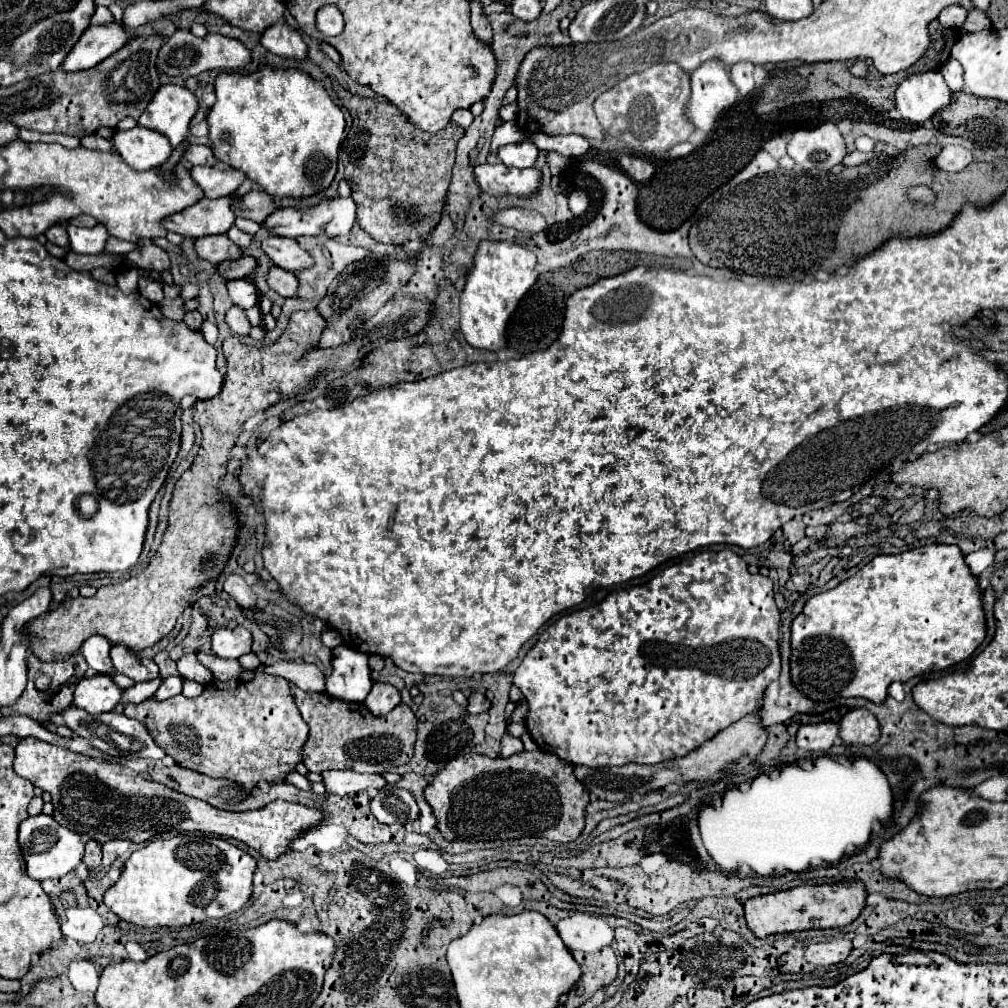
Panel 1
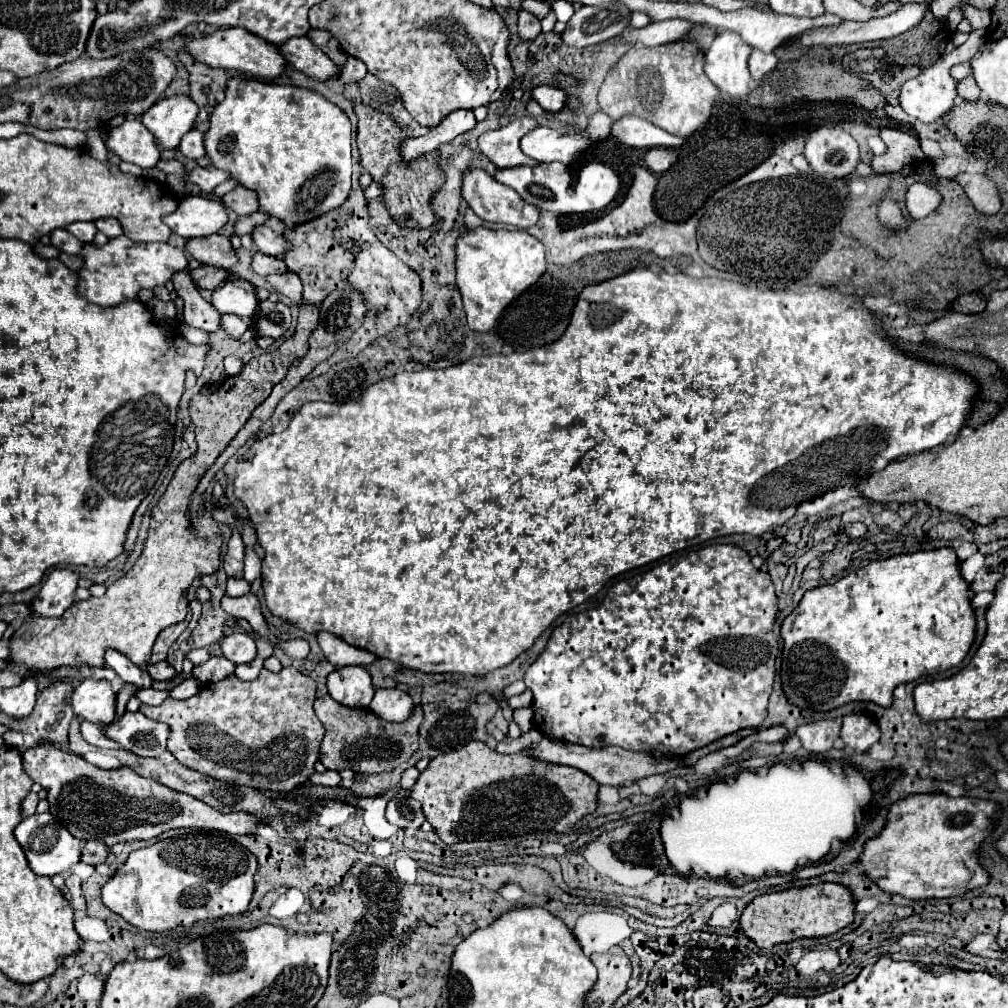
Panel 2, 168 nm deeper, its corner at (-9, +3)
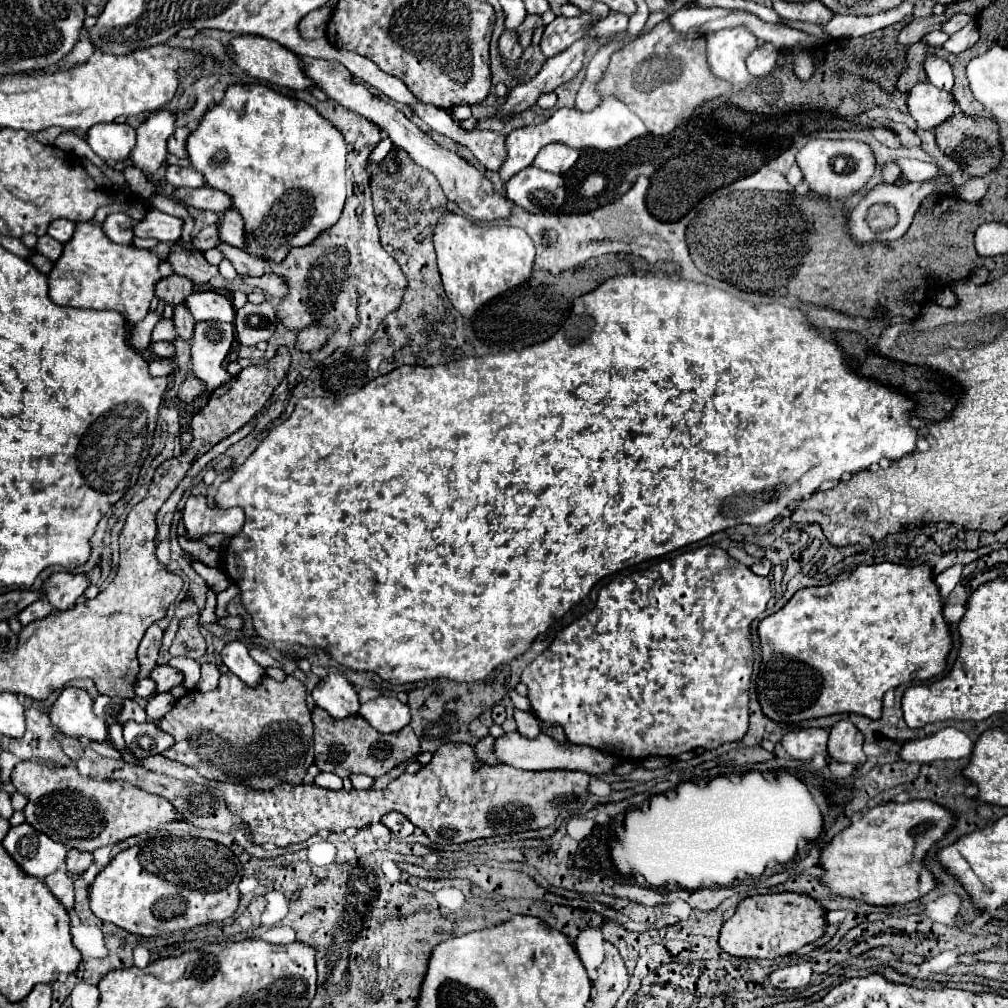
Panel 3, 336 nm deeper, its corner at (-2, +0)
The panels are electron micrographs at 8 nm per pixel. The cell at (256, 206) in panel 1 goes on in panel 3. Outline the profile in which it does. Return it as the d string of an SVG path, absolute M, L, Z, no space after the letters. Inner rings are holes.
M198 187L198 189L176 189L174 199L178 199L184 205L194 205L196 209L210 209L216 213L224 213L228 209L232 209L232 199L212 187Z

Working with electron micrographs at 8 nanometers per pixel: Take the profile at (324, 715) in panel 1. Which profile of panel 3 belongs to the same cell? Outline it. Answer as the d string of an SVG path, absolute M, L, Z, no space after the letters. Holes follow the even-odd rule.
M312 709L312 723L314 723L314 751L316 751L316 765L320 771L336 773L338 777L346 779L352 773L364 773L368 777L382 777L390 769L394 769L402 761L410 761L420 753L418 739L414 731L408 727L400 729L400 733L378 733L364 717L350 715L344 719L330 717L324 709Z

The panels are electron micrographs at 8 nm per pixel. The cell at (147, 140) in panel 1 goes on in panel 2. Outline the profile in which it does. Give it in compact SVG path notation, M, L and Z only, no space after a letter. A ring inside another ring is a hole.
M139 118L125 120L121 126L111 128L105 146L123 162L133 162L141 168L153 168L159 162L159 148L155 146L153 134Z

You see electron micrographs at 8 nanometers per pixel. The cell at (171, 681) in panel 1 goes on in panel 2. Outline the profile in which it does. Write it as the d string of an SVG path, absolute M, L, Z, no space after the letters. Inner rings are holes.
M149 688L149 690L139 690L139 692L135 692L133 696L135 696L137 700L141 700L141 704L159 706L159 704L161 704L161 702L167 698L167 694L169 694L169 692L159 692L159 690Z

